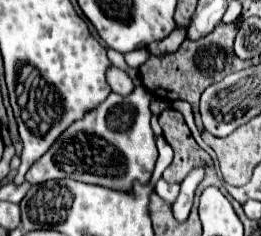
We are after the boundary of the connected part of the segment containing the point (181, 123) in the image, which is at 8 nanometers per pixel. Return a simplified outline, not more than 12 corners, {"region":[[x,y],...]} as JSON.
{"region":[[163,110],[159,124],[174,152],[162,177],[180,184],[203,164],[197,186],[225,190],[209,154],[193,140],[181,112]]}

